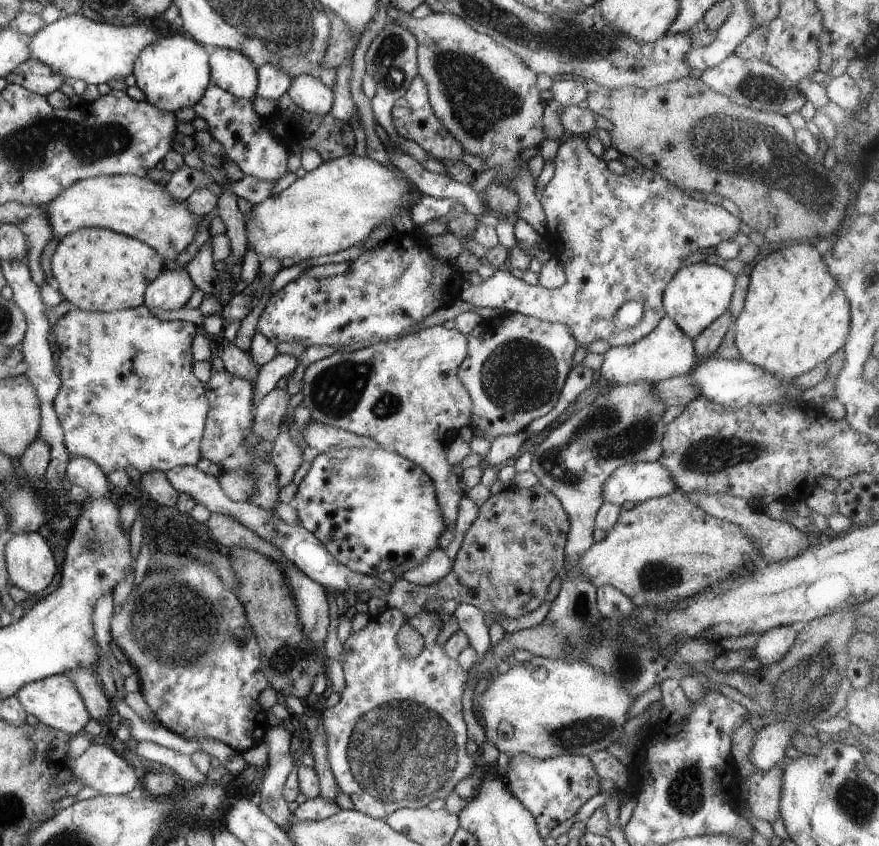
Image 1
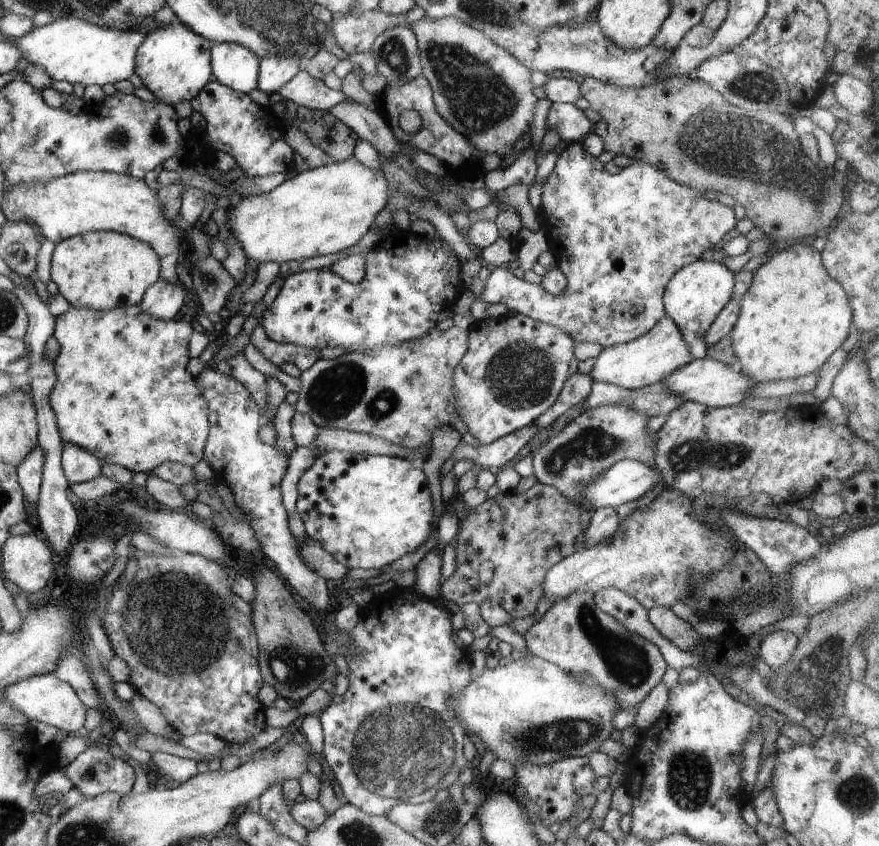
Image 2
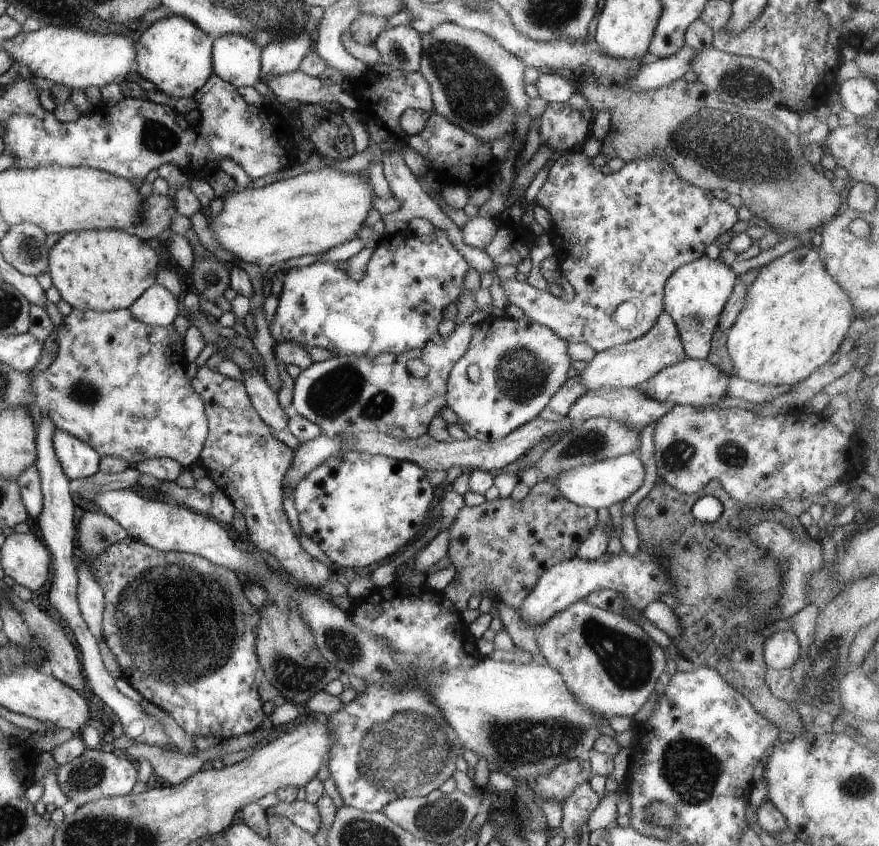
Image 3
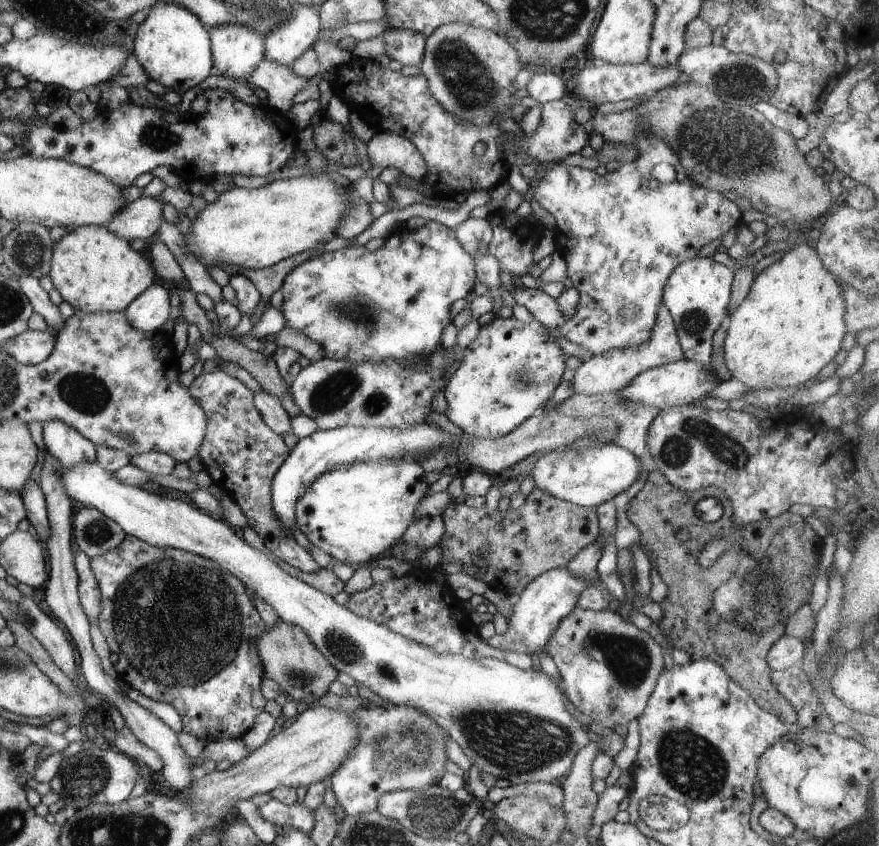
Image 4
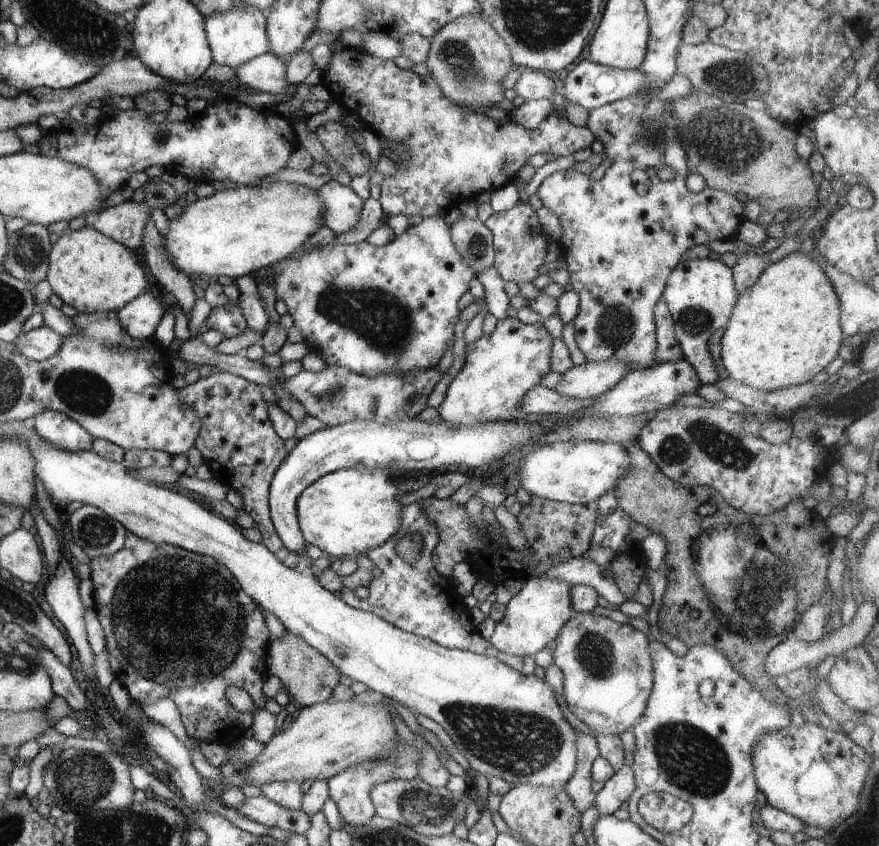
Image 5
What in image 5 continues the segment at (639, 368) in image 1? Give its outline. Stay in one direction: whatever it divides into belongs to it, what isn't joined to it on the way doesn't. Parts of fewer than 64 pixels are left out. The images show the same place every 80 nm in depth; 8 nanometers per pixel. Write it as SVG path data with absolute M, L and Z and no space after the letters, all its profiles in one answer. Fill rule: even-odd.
M661 299L654 308L654 319L657 326L658 350L656 350L656 362L660 364L679 362L683 359L680 344L675 336L674 320L666 302ZM622 360L586 361L562 373L554 390L558 396L568 398L595 398L612 390L631 371L630 364L622 364Z

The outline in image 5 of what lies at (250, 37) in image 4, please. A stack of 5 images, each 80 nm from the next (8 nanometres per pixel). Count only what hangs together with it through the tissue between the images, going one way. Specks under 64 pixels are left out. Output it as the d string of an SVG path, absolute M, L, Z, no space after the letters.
M241 1L230 4L230 8L224 8L222 12L210 12L210 16L204 18L204 26L213 62L236 70L242 66L242 62L270 53L266 22L266 16L260 8L242 4Z

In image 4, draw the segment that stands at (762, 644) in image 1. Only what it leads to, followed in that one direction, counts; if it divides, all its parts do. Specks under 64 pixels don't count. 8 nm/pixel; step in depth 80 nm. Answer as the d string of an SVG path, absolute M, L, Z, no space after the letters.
M783 635L768 652L767 664L772 671L786 670L804 660L806 642L797 637Z

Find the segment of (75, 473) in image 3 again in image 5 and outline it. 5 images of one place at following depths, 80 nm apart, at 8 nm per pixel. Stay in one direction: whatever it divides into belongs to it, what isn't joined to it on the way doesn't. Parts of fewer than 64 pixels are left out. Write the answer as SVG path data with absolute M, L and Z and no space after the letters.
M46 408L45 412L35 415L31 422L50 444L69 449L70 452L92 449L93 439L86 428L58 410Z

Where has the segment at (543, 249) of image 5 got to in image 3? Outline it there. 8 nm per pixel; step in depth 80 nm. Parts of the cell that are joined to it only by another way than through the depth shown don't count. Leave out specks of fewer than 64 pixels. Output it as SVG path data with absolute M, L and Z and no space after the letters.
M502 215L496 216L493 222L498 232L483 252L490 256L490 260L497 268L501 265L510 265L516 269L523 259L526 261L529 258L538 237L522 223L516 224L506 216L503 218Z

